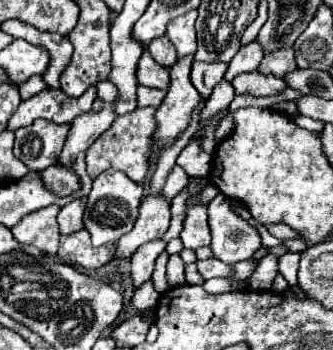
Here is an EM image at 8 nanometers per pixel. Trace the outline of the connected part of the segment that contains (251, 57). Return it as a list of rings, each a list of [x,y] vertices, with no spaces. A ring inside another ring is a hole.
[[[251,42],[251,44],[243,46],[243,48],[239,50],[239,54],[235,54],[235,58],[229,62],[227,72],[225,72],[225,80],[231,82],[231,80],[233,80],[235,76],[239,76],[239,74],[257,70],[261,58],[263,58],[263,52],[261,52],[261,48],[259,48],[257,42]]]

